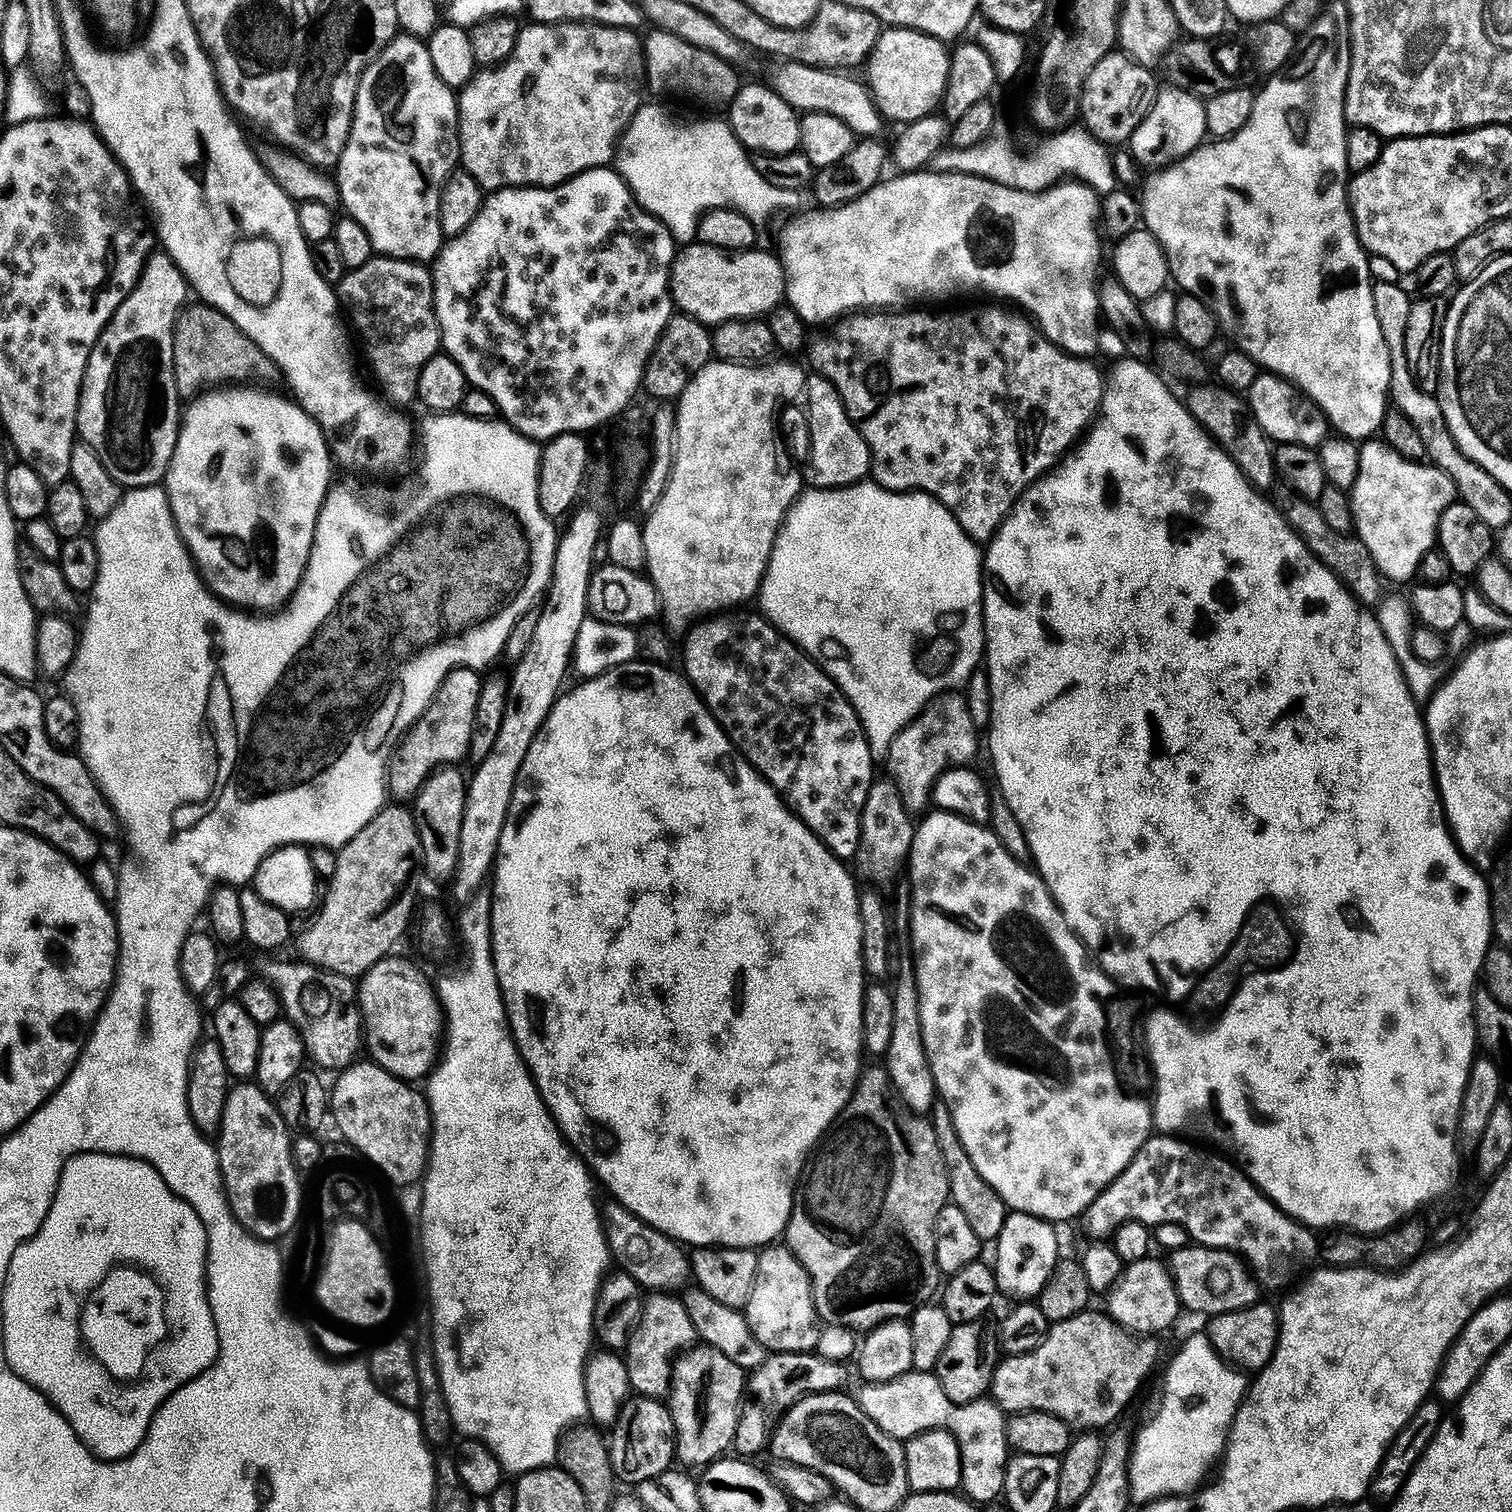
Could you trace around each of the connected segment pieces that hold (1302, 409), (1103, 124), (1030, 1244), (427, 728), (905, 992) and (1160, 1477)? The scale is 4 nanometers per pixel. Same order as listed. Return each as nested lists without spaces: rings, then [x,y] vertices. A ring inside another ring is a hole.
[[[1260,374],[1251,388],[1247,389],[1246,399],[1252,410],[1252,417],[1262,426],[1262,430],[1270,437],[1275,432],[1292,432],[1286,436],[1287,443],[1301,444],[1304,448],[1319,449],[1330,436],[1330,425],[1327,416],[1319,405],[1293,383],[1277,374]]]
[[[1120,50],[1112,51],[1095,66],[1084,88],[1082,120],[1102,143],[1109,146],[1127,145],[1138,126],[1142,126],[1158,91],[1152,72],[1151,67],[1139,64]]]
[[[1012,1212],[1006,1218],[1006,1226],[1002,1226],[1000,1239],[995,1241],[996,1264],[994,1263],[994,1275],[997,1289],[1008,1296],[1017,1296],[1020,1302],[1028,1302],[1039,1297],[1040,1292],[1046,1286],[1056,1263],[1061,1259],[1060,1240],[1049,1221]]]
[[[453,668],[445,675],[448,677],[445,678],[440,693],[437,696],[435,693],[428,711],[423,713],[422,719],[411,729],[413,732],[409,734],[408,741],[392,768],[392,776],[387,777],[391,795],[397,801],[411,801],[419,796],[420,789],[432,777],[433,772],[459,765],[459,760],[469,759],[472,728],[476,725],[476,707],[482,687],[480,675],[474,668]]]
[[[915,983],[900,984],[896,988],[896,1001],[892,1008],[896,1011],[896,1021],[892,1024],[892,1045],[888,1048],[886,1067],[896,1083],[900,1099],[917,1114],[928,1114],[938,1099],[936,1079],[924,1055],[924,1035],[920,1021],[920,991]]]
[[[1207,1335],[1192,1336],[1181,1346],[1180,1353],[1173,1358],[1172,1365],[1168,1368],[1168,1377],[1164,1380],[1164,1401],[1160,1404],[1160,1413],[1141,1430],[1140,1437],[1137,1435],[1134,1440],[1132,1464],[1140,1464],[1140,1481],[1137,1484],[1135,1481],[1130,1488],[1135,1499],[1137,1496],[1140,1502],[1156,1502],[1161,1498],[1180,1498],[1195,1493],[1209,1479],[1208,1471],[1212,1467],[1215,1469],[1225,1455],[1232,1422],[1244,1403],[1244,1379],[1246,1376],[1243,1371],[1237,1370],[1216,1353]]]

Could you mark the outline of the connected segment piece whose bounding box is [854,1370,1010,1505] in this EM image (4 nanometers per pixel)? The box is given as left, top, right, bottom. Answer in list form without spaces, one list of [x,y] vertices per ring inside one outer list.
[[[913,1370],[885,1384],[865,1383],[864,1389],[855,1393],[854,1399],[866,1418],[870,1418],[870,1422],[877,1424],[890,1438],[901,1442],[915,1441],[922,1430],[935,1429],[937,1416],[960,1446],[963,1495],[977,1505],[992,1504],[996,1499],[999,1501],[1004,1494],[1010,1459],[1004,1409],[991,1398],[972,1401],[966,1405],[952,1404],[950,1398],[943,1393],[937,1377],[931,1371],[928,1372]]]

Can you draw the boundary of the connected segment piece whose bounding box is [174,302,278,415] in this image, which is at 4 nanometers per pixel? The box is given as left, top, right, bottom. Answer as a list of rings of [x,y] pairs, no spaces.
[[[196,304],[179,315],[174,329],[175,380],[181,401],[190,402],[185,405],[183,415],[191,415],[191,401],[206,387],[219,385],[216,384],[219,380],[260,382],[256,380],[268,380],[278,372],[266,353],[232,319],[211,305]]]

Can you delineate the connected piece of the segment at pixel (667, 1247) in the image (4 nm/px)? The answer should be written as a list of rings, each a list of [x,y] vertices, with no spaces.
[[[615,1202],[605,1207],[605,1232],[608,1248],[613,1261],[628,1278],[650,1292],[679,1292],[693,1279],[692,1263],[687,1251],[675,1240],[642,1223],[636,1215],[630,1214],[624,1207]]]

